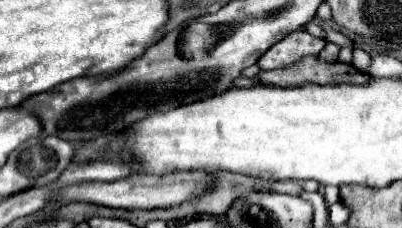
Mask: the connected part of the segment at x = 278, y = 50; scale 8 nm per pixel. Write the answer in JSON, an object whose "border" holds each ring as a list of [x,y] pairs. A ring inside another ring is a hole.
{"border":[[[296,30],[296,32],[290,32],[280,42],[276,42],[270,50],[266,50],[258,60],[258,66],[260,70],[284,68],[286,64],[292,64],[294,60],[300,60],[302,56],[310,56],[310,54],[318,56],[318,52],[324,46],[326,46],[324,40],[314,38],[306,30]]]}

